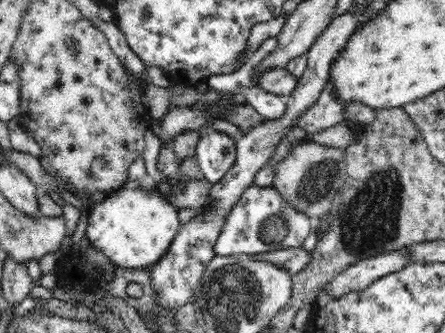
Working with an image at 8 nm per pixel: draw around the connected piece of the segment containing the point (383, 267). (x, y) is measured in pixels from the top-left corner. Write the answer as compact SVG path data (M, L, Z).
M403 249L380 253L376 257L361 259L348 266L340 275L325 286L325 293L331 297L342 297L352 291L366 289L374 280L387 273L400 271L403 267L413 263L409 255L403 253Z

